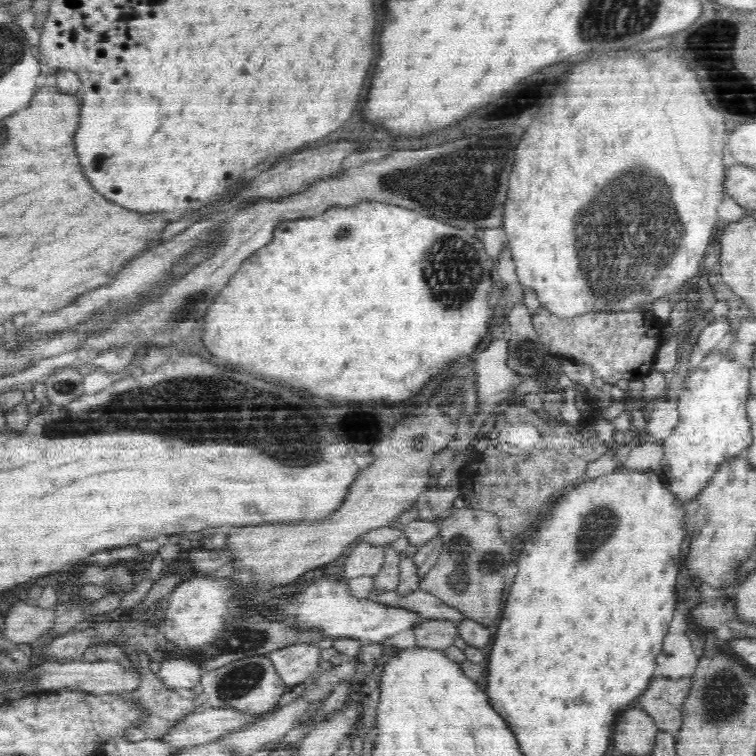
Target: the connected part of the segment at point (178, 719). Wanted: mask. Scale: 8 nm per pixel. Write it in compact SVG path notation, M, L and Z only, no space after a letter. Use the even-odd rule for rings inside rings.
M146 652L138 653L137 662L140 665L140 670L142 670L142 686L129 694L137 698L137 700L141 700L141 704L143 704L145 708L150 708L153 711L149 722L142 729L136 729L134 732L130 732L130 736L127 737L128 742L138 742L143 738L166 738L172 730L176 730L183 723L186 723L186 718L188 718L190 714L196 714L196 712L200 711L203 707L206 708L206 706L199 707L194 698L180 696L176 690L166 686L166 684L162 682L162 678L160 678L159 674L152 672L150 669L150 658Z

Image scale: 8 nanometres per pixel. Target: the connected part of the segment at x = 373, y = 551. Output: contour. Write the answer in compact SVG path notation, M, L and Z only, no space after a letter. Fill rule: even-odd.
M357 542L342 567L346 578L378 574L385 561L385 549L383 545Z

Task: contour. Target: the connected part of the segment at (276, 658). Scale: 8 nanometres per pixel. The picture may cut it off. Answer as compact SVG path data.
M299 642L268 654L286 685L302 682L319 672L320 649L315 642Z

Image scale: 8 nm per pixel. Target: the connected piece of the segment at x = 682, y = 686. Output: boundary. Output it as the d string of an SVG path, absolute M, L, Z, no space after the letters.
M654 672L637 698L637 708L646 713L658 729L674 735L682 726L682 701L690 685L691 679L688 677L674 679L664 673Z

